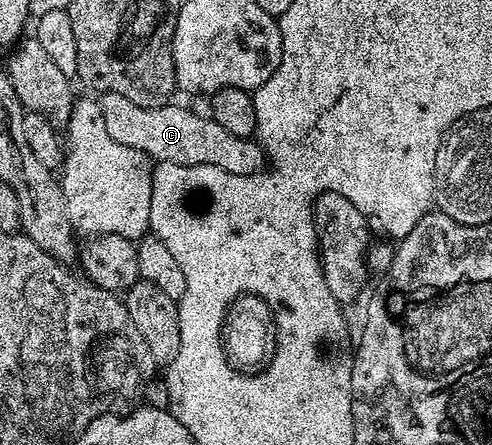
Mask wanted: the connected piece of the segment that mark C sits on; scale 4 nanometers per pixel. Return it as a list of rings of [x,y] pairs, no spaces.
[[[100,94],[98,105],[102,112],[102,120],[106,124],[106,132],[110,132],[110,136],[114,136],[118,144],[126,144],[126,148],[140,150],[156,162],[173,162],[183,166],[206,164],[217,166],[231,174],[258,174],[265,169],[266,155],[259,141],[252,138],[239,138],[226,132],[226,128],[222,128],[222,124],[218,124],[211,116],[204,115],[203,118],[200,114],[191,114],[186,107],[176,106],[177,104],[142,108],[138,104],[133,104],[131,100],[126,100],[126,96],[117,94]]]

